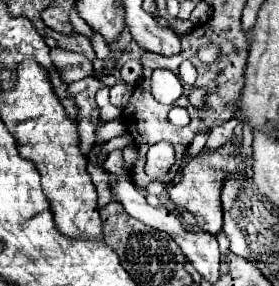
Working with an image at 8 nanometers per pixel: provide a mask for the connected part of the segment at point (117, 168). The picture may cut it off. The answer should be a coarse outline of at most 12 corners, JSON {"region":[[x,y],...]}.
{"region":[[121,151],[109,153],[103,167],[107,173],[125,175],[125,167]]}

